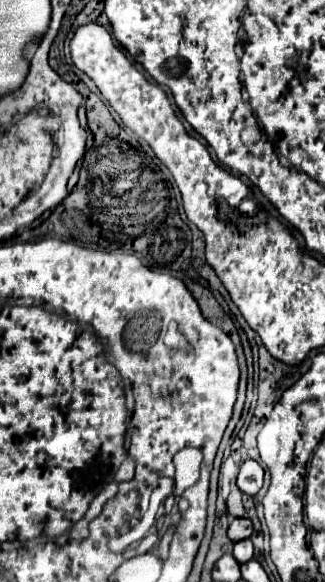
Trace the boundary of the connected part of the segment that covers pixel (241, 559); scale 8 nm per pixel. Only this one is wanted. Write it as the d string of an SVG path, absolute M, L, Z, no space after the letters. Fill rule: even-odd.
M247 538L247 540L237 542L237 544L235 544L235 550L233 550L233 556L235 556L235 560L237 560L239 564L249 562L249 560L253 558L253 544L251 544L251 540Z

